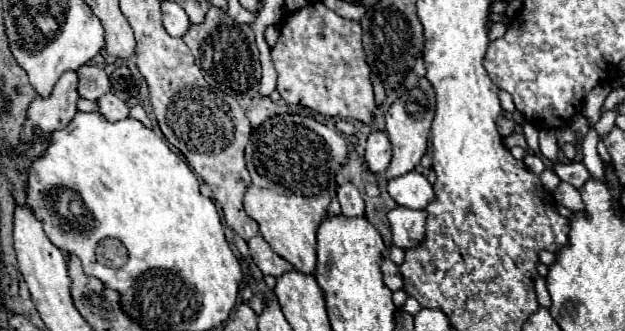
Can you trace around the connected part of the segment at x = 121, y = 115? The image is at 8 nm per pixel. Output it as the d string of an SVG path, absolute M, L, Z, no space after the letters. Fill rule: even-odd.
M106 93L104 97L98 99L98 111L108 119L108 121L120 121L120 119L126 119L128 113L130 113L130 107L118 99L116 95L112 93Z

